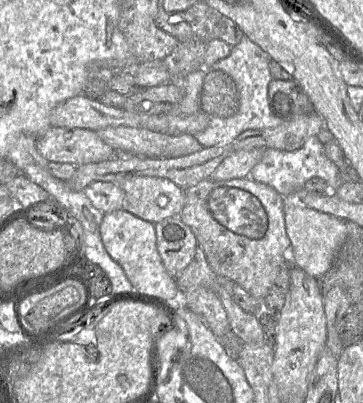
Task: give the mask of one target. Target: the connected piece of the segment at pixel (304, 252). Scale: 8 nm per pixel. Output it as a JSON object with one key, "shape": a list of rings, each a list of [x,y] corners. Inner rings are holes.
{"shape":[[[286,199],[284,215],[286,232],[291,243],[290,258],[287,263],[301,268],[315,279],[322,277],[332,267],[347,239],[345,221],[301,203],[287,203]]]}

